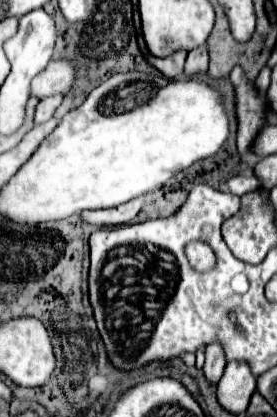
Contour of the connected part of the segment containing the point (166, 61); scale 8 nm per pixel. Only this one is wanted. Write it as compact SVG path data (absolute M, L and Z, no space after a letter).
M175 51L175 55L169 55L169 57L155 57L155 55L145 55L147 61L157 67L163 75L167 75L169 79L177 79L183 75L183 65L185 65L185 57L187 57L187 51Z

